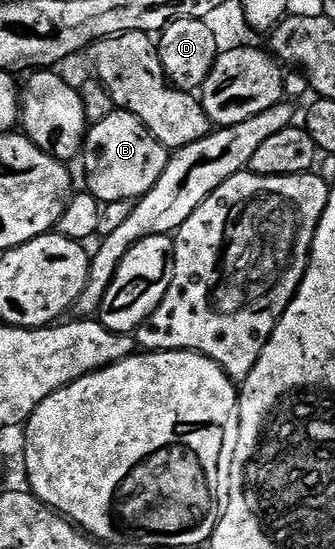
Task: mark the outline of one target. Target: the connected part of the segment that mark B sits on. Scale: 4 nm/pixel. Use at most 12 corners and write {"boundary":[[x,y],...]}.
{"boundary":[[115,108],[83,139],[86,189],[138,200],[161,180],[167,147]]}

